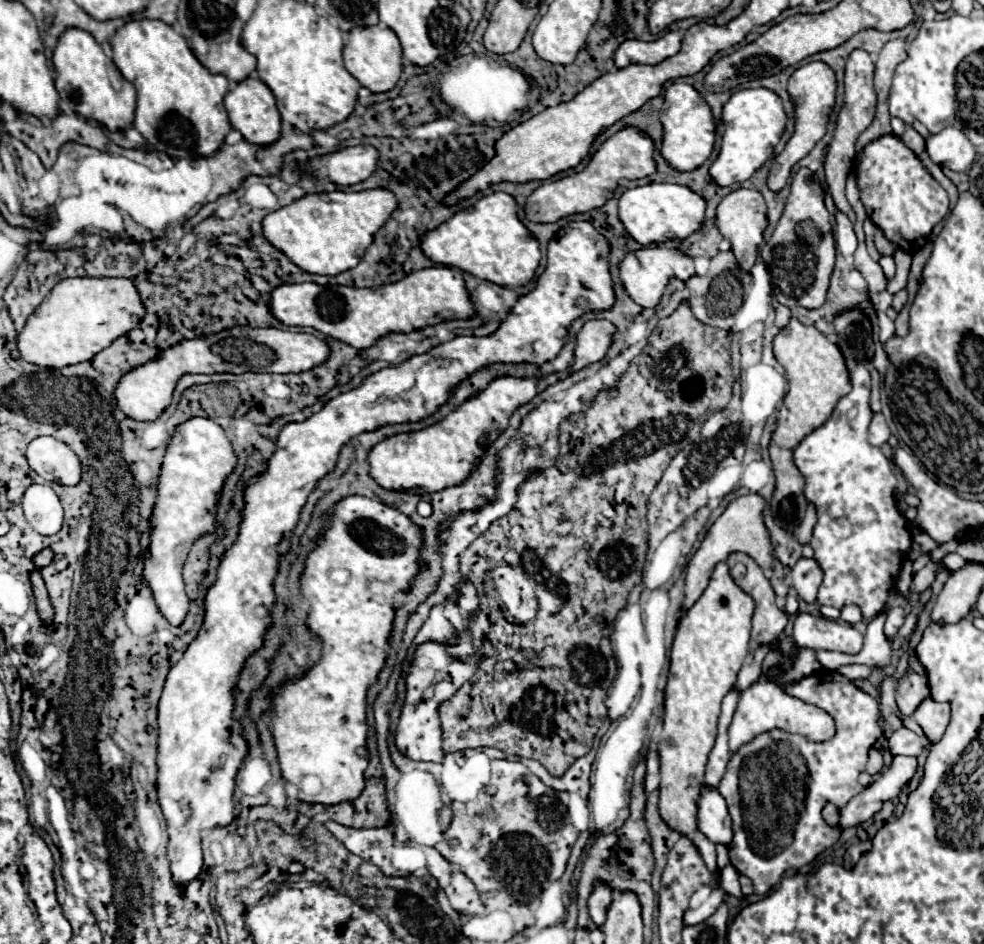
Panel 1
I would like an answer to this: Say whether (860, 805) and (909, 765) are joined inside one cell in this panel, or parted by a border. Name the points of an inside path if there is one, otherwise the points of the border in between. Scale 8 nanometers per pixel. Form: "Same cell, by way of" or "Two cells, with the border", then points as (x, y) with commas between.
Same cell, by way of (883, 788)

